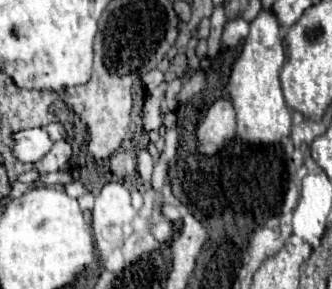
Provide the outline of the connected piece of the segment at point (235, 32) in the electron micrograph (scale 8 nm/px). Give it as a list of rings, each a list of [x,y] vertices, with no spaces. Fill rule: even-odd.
[[[231,18],[225,22],[221,42],[227,42],[227,48],[237,46],[249,34],[249,24],[243,18]]]

